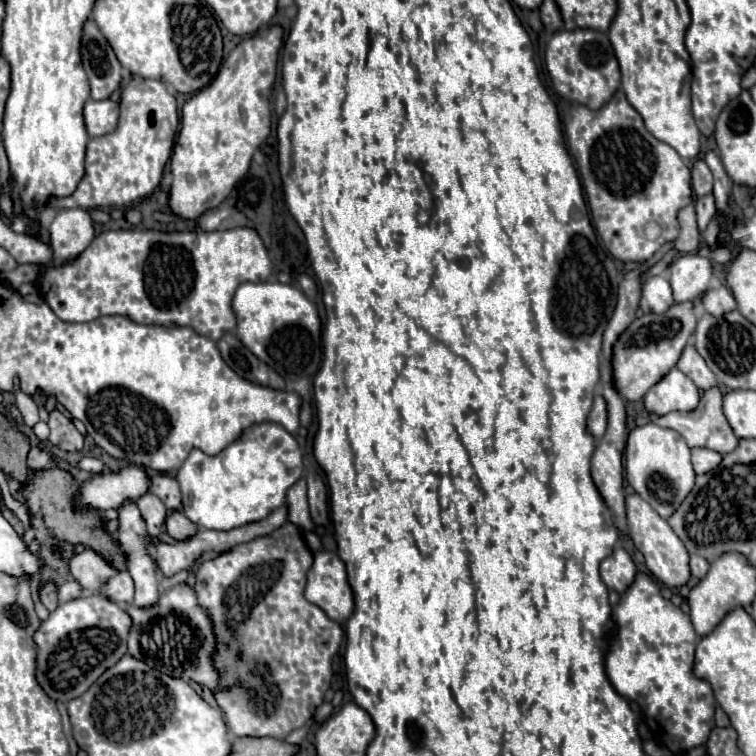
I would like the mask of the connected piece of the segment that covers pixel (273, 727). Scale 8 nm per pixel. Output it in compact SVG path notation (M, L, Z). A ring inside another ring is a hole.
M289 522L271 536L239 544L227 554L203 562L195 574L193 590L211 618L217 640L213 666L219 674L219 690L215 690L213 696L235 736L271 736L285 740L291 730L301 728L315 708L321 706L331 684L331 660L341 644L343 630L319 606L303 596L311 564L311 552L297 526Z

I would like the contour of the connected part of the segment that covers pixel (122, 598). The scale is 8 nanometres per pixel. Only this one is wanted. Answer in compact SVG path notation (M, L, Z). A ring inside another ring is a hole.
M119 572L117 576L113 576L105 588L103 594L107 598L113 598L113 602L121 602L121 604L131 604L133 602L133 594L135 594L135 582L131 578L129 572Z

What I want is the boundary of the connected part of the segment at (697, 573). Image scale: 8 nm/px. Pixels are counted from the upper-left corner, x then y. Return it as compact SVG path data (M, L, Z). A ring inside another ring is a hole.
M693 554L691 560L689 560L689 568L691 568L691 576L703 578L703 576L707 574L707 570L709 570L709 562L707 562L703 556Z

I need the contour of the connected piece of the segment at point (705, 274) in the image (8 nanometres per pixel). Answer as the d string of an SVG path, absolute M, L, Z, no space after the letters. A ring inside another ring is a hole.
M683 254L669 266L669 282L675 302L689 302L699 298L711 282L713 264L699 254Z

